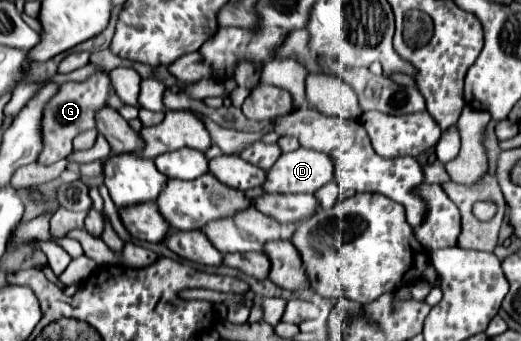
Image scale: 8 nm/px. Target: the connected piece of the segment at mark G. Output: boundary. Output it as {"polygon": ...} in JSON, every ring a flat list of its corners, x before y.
{"polygon":[[96,73,84,83,64,83,60,91,46,103,42,133,44,133,44,151,38,157,38,163,52,165,60,159,66,159,72,153,72,139,84,131,96,129,96,115,100,109,108,107,110,91,114,91,112,79,108,73]]}

